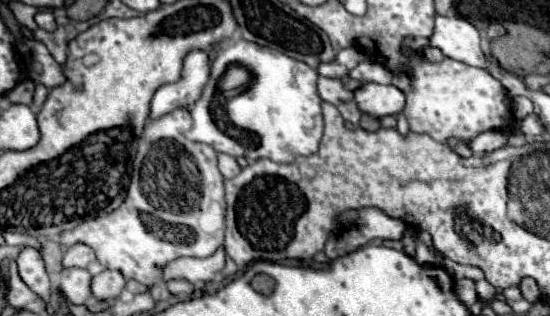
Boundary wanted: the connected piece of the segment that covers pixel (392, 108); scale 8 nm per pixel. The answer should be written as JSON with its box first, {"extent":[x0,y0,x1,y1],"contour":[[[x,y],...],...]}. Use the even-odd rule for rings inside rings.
{"extent":[353,83,403,117],"contour":[[[365,83],[361,85],[353,101],[357,103],[361,113],[367,113],[371,117],[385,117],[385,115],[397,115],[403,109],[403,91],[395,85],[377,85],[377,83]]]}

